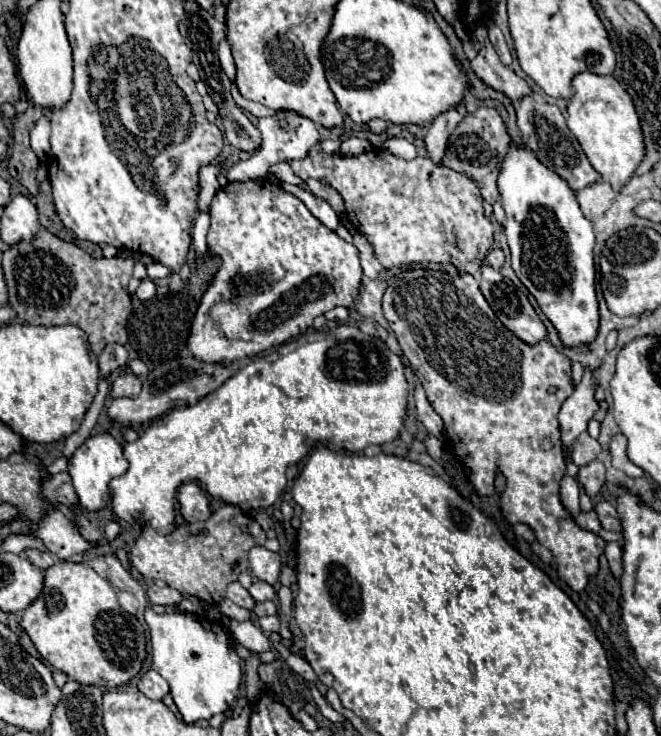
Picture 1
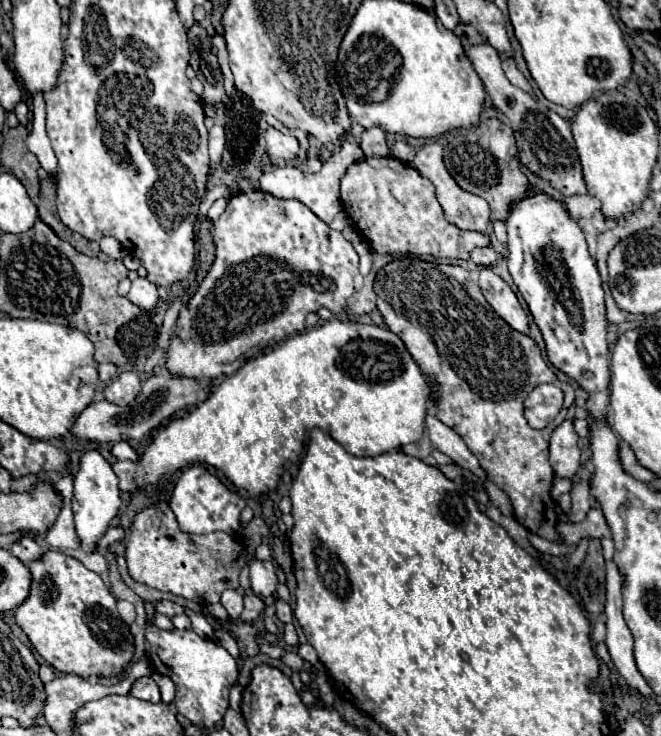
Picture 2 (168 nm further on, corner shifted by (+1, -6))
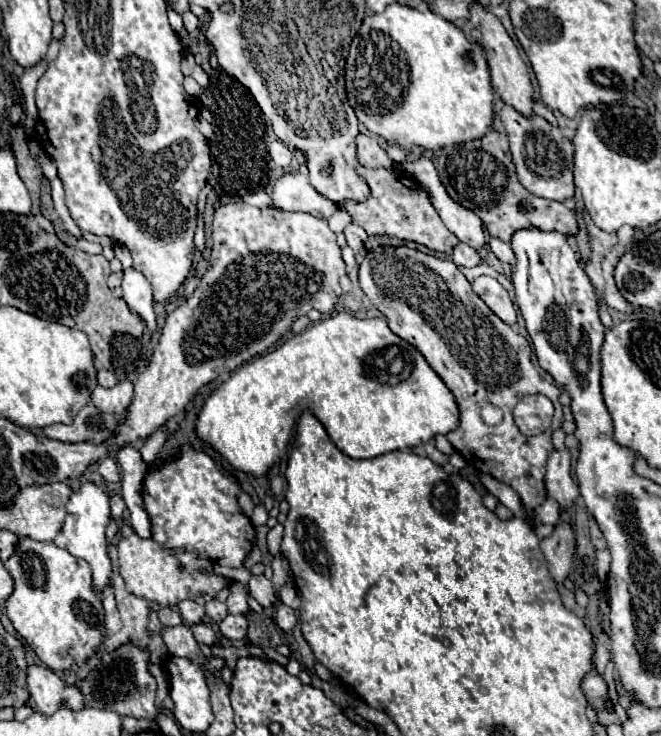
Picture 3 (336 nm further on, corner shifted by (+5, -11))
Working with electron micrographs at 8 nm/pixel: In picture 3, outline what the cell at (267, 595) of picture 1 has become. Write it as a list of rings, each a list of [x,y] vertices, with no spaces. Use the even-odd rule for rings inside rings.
[[[228,615],[222,623],[220,623],[220,631],[224,637],[236,641],[236,639],[244,639],[246,631],[248,631],[248,617],[246,615]]]

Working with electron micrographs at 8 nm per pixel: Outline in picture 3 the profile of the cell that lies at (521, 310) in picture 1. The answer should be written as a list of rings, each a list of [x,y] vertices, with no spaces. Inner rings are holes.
[[[478,277],[472,281],[474,293],[508,325],[516,325],[516,309],[506,289],[492,277]]]

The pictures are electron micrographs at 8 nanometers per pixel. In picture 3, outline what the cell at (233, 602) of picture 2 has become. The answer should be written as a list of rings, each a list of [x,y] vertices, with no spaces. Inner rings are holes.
[[[218,599],[208,601],[204,607],[206,607],[206,615],[208,615],[210,619],[214,619],[216,623],[220,623],[220,621],[228,615],[228,607],[226,607],[226,603],[222,603],[222,601],[218,601]]]

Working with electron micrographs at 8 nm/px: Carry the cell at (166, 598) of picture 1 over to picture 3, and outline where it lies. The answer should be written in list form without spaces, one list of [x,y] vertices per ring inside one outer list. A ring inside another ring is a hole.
[[[162,607],[162,609],[158,611],[158,619],[160,619],[160,623],[162,623],[164,627],[182,625],[182,619],[180,619],[178,611],[176,611],[176,609],[172,609],[172,607]]]

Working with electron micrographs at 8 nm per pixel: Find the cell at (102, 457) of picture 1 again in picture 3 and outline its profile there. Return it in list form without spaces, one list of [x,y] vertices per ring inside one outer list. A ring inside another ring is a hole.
[[[92,481],[82,483],[78,487],[78,491],[74,491],[66,503],[66,521],[62,527],[62,535],[68,541],[66,549],[74,557],[84,559],[90,565],[96,591],[102,591],[110,583],[110,575],[112,575],[112,565],[110,565],[110,557],[106,553],[106,537],[104,537],[104,529],[106,529],[108,521],[110,521],[110,497],[108,497],[108,493]]]

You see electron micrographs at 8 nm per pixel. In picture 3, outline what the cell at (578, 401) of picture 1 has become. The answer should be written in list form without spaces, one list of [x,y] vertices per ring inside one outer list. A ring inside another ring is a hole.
[[[554,449],[546,463],[546,491],[554,497],[564,511],[572,509],[578,497],[578,485],[570,475],[570,451]]]

